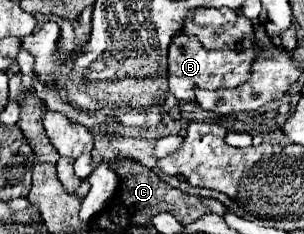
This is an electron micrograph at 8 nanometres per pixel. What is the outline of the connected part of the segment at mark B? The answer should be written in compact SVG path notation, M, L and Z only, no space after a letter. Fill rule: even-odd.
M175 34L169 46L169 94L177 98L177 102L195 102L193 88L219 90L219 88L237 88L249 80L251 64L255 62L255 50L203 50L203 44L189 34Z

